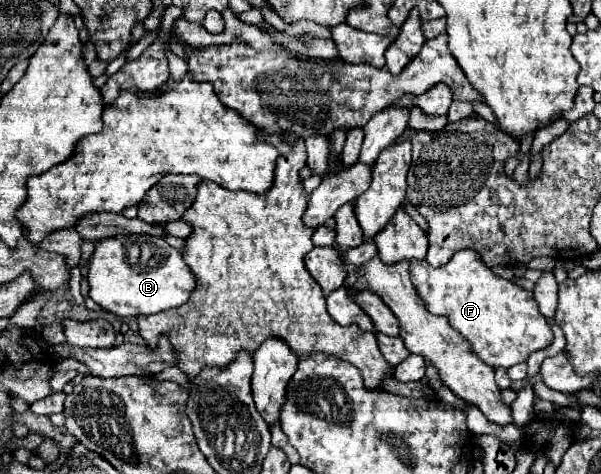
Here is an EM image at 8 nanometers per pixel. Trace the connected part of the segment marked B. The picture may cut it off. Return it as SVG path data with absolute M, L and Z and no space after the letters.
M121 235L121 239L99 239L95 251L89 259L89 297L101 305L105 311L111 311L119 317L131 315L151 315L171 307L179 307L189 299L193 291L193 273L183 261L179 249L165 243L163 237L157 235Z

